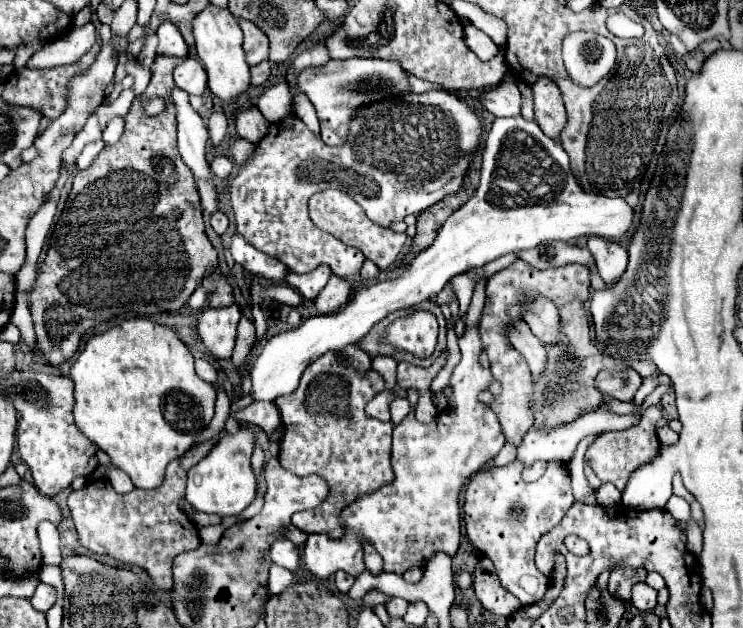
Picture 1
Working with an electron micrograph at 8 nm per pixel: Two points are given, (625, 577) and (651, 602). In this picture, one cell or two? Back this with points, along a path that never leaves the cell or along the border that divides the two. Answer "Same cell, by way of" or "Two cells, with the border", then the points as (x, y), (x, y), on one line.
Two cells, with the border (630, 601), (633, 586), (644, 581)

